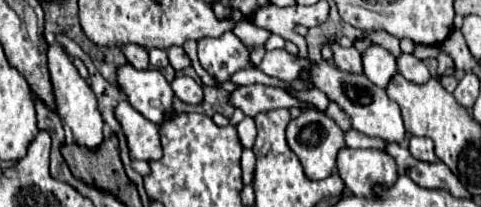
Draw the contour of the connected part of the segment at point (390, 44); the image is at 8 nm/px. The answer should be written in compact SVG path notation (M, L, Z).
M372 31L370 33L370 41L372 45L379 45L385 48L395 57L402 54L400 40L385 31Z

